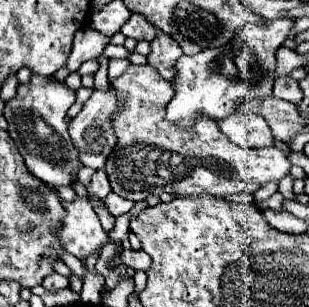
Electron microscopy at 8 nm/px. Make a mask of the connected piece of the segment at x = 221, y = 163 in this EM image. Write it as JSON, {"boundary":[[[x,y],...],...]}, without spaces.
{"boundary":[[[130,65],[122,77],[116,79],[116,89],[120,93],[120,113],[114,117],[112,125],[118,135],[118,145],[112,151],[112,157],[106,161],[106,173],[112,183],[114,193],[130,201],[142,201],[150,195],[164,193],[180,193],[184,195],[214,195],[214,197],[230,197],[234,193],[256,193],[268,181],[280,183],[290,171],[290,159],[278,149],[244,149],[228,141],[228,137],[218,129],[216,121],[200,119],[196,123],[196,133],[184,133],[184,129],[176,129],[176,125],[168,125],[164,119],[164,107],[174,97],[174,89],[170,81],[160,77],[156,69],[150,65]]]}

